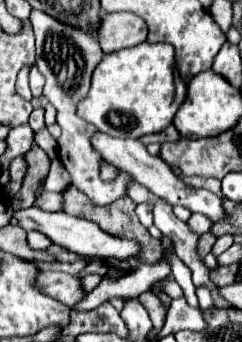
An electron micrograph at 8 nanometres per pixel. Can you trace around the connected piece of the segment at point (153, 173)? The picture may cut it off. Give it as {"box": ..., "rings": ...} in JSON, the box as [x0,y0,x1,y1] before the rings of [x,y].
{"box":[92,132,226,222],"rings":[[[96,132],[92,136],[92,144],[94,148],[100,152],[100,156],[114,164],[116,168],[124,170],[124,172],[130,172],[130,176],[140,182],[142,186],[146,186],[148,190],[152,190],[156,196],[164,198],[166,202],[170,202],[172,206],[180,204],[184,208],[188,208],[190,212],[200,212],[204,216],[208,216],[212,222],[220,222],[226,218],[226,210],[224,210],[224,202],[222,198],[218,198],[216,194],[212,194],[210,190],[202,190],[202,188],[192,188],[188,184],[184,184],[176,174],[174,170],[158,156],[150,156],[146,146],[140,142],[140,140],[130,140],[130,138],[112,138],[112,136],[106,136],[102,132]]]}

